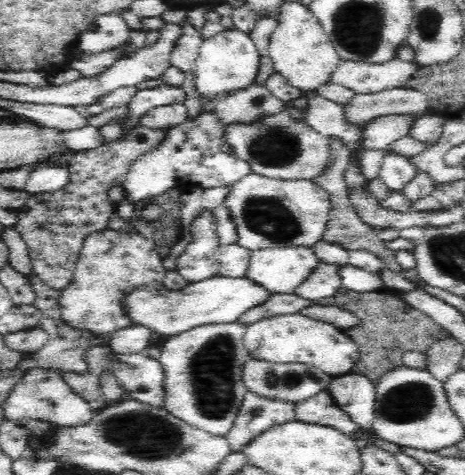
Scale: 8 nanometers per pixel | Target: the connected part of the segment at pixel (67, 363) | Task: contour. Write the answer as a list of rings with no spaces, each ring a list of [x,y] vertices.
[[[34,273],[29,275],[29,280],[36,295],[33,303],[42,313],[40,326],[46,329],[49,339],[39,351],[24,355],[19,362],[18,368],[24,372],[33,371],[33,369],[44,369],[45,371],[54,369],[61,374],[65,372],[76,373],[81,377],[89,375],[89,364],[82,360],[84,349],[90,345],[107,343],[106,338],[99,337],[99,335],[85,329],[71,327],[61,315],[61,292],[41,281]]]

